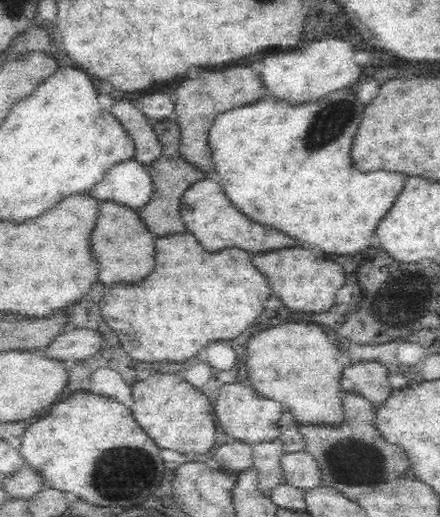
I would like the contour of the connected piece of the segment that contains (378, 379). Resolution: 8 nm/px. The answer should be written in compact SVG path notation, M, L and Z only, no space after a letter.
M355 361L340 373L340 387L357 391L373 405L383 403L393 390L388 382L389 371L375 361Z

